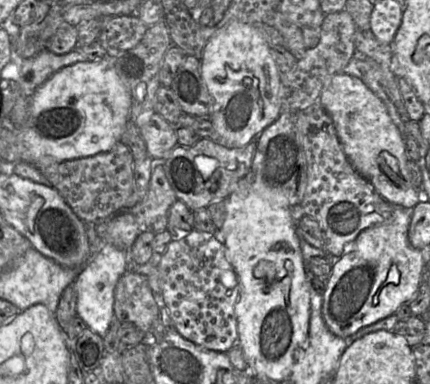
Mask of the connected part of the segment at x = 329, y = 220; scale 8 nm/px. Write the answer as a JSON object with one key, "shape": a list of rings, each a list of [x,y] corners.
{"shape":[[[319,101],[295,112],[295,124],[307,163],[307,186],[300,205],[305,215],[315,219],[323,230],[327,256],[337,259],[363,230],[386,222],[391,217],[393,205],[380,196],[374,186],[352,167],[342,150],[332,119]]]}

